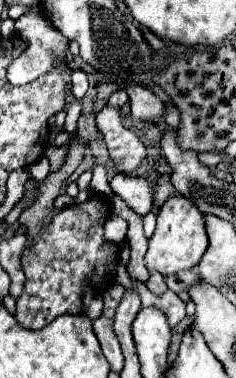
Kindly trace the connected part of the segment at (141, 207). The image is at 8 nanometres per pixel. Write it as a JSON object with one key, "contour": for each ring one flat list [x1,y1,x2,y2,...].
{"contour":[[119,174,109,182,113,192,121,196,139,216,147,214,153,206,153,188,155,182,151,182,147,176,139,178,119,178]]}

